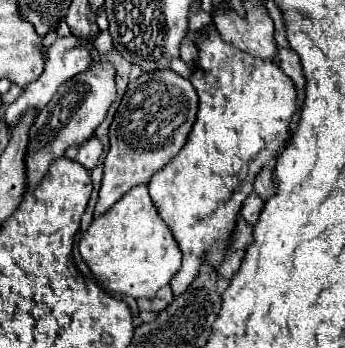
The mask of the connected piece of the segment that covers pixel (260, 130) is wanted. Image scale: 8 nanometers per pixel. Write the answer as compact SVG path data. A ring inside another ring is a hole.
M208 26L204 30L206 36L202 36L198 42L200 58L192 74L192 84L200 98L196 126L192 128L188 142L184 144L180 154L170 164L166 164L160 174L154 174L152 182L148 184L158 214L168 224L182 250L182 268L170 282L174 296L182 294L194 282L204 262L214 266L214 270L224 262L232 246L236 218L240 214L242 202L254 192L254 180L262 166L268 160L276 158L276 154L286 146L290 138L290 124L298 110L296 88L274 60L254 58L236 50L220 38L214 26Z

